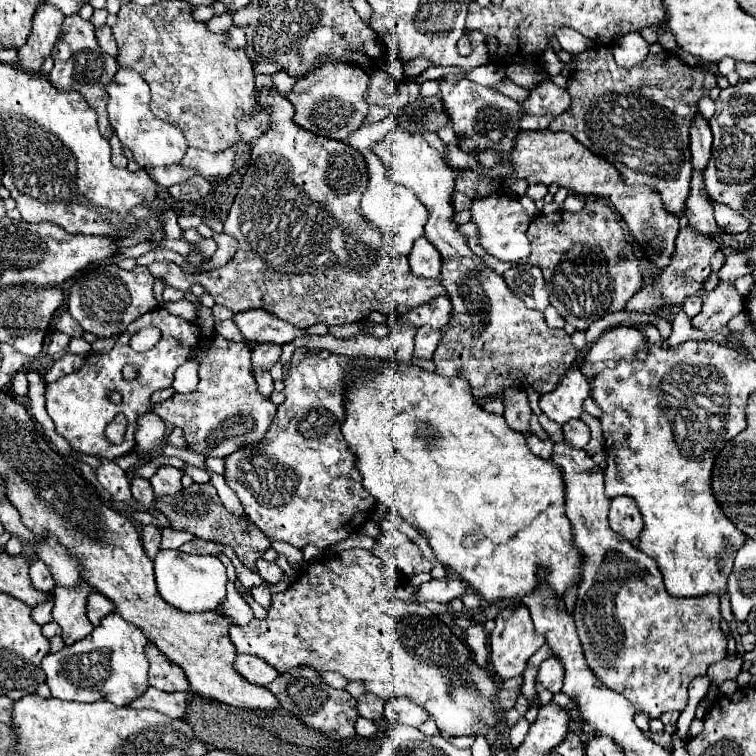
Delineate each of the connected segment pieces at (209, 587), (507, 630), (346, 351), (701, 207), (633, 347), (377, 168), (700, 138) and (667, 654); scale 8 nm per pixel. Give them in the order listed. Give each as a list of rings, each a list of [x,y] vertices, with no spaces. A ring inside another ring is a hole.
[[[170,549],[158,551],[154,559],[154,571],[160,597],[180,611],[216,611],[226,597],[226,567],[214,555],[186,555]]]
[[[520,605],[518,609],[502,609],[496,619],[494,619],[496,627],[490,633],[490,661],[494,671],[500,675],[500,679],[512,679],[516,675],[522,675],[522,671],[526,669],[526,661],[544,645],[544,639],[540,635],[536,635],[528,607]]]
[[[310,335],[304,339],[296,339],[292,343],[284,343],[282,345],[282,355],[280,355],[280,363],[288,363],[294,349],[298,345],[306,345],[306,347],[318,347],[318,349],[330,349],[332,353],[340,353],[340,355],[368,355],[368,357],[384,357],[384,359],[392,359],[392,339],[384,337],[384,339],[376,339],[376,337],[366,337],[366,335],[356,335],[352,339],[336,339],[332,335]]]
[[[700,173],[692,175],[692,185],[690,185],[690,195],[686,199],[686,217],[690,225],[700,231],[700,235],[708,235],[710,239],[718,239],[720,249],[716,251],[716,257],[712,257],[712,271],[718,271],[726,259],[722,247],[739,247],[738,240],[733,233],[728,233],[726,229],[718,227],[714,221],[714,211],[708,201],[708,195],[704,193],[704,179]]]
[[[618,325],[592,343],[584,357],[584,365],[580,367],[584,375],[592,377],[606,367],[616,367],[620,359],[632,361],[636,359],[636,351],[646,343],[646,333],[634,325]]]
[[[362,151],[366,165],[368,165],[368,189],[362,197],[362,213],[368,221],[372,221],[382,235],[384,245],[390,245],[396,249],[396,253],[400,255],[410,255],[412,245],[416,239],[420,239],[424,235],[424,225],[428,221],[428,211],[424,209],[424,205],[416,199],[416,195],[406,189],[404,185],[394,183],[394,179],[388,175],[388,169],[384,167],[384,163],[380,161],[380,157],[376,157],[372,151]]]
[[[696,115],[690,127],[690,151],[692,151],[692,169],[704,171],[712,155],[712,131],[708,121],[702,115]]]
[[[560,441],[554,443],[550,461],[562,467],[566,483],[566,515],[574,527],[574,543],[584,555],[584,573],[578,585],[574,621],[586,663],[608,689],[622,693],[638,713],[642,711],[650,717],[660,717],[664,711],[684,711],[688,703],[688,685],[696,677],[706,675],[708,665],[726,657],[728,641],[720,631],[720,597],[704,595],[682,599],[670,595],[652,557],[644,555],[630,541],[610,529],[610,499],[604,495],[604,473],[592,461],[592,455]]]

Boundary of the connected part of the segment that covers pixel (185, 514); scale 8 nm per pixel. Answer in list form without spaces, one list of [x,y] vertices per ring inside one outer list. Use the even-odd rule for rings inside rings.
[[[192,483],[188,489],[182,489],[174,497],[154,499],[154,505],[156,505],[156,509],[160,509],[170,519],[174,529],[188,531],[188,533],[192,533],[200,539],[216,541],[216,543],[224,543],[224,545],[232,547],[236,557],[252,571],[256,571],[256,561],[270,547],[270,539],[256,525],[252,525],[246,517],[230,513],[222,505],[222,501],[220,501],[216,489],[212,487],[212,483],[202,483],[202,485]]]

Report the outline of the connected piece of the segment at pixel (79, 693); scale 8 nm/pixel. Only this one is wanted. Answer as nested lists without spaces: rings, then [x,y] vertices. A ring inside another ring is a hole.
[[[112,611],[112,615],[104,617],[100,621],[100,625],[82,641],[76,641],[70,647],[64,647],[58,653],[48,653],[42,659],[42,669],[46,673],[46,683],[52,691],[52,697],[58,699],[66,699],[66,701],[110,701],[116,707],[124,707],[128,705],[132,699],[136,699],[140,693],[144,693],[144,689],[148,687],[148,661],[146,661],[146,645],[150,641],[146,639],[146,635],[140,631],[140,627],[134,627],[132,623],[128,623],[126,619],[122,619],[122,615],[118,611]]]

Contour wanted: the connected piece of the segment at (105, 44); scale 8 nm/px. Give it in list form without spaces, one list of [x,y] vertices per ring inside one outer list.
[[[102,25],[102,27],[98,27],[96,29],[96,37],[98,37],[98,43],[100,43],[100,47],[106,51],[106,53],[110,53],[110,55],[118,55],[118,47],[116,47],[116,41],[112,39],[112,29],[110,29],[110,25]]]

